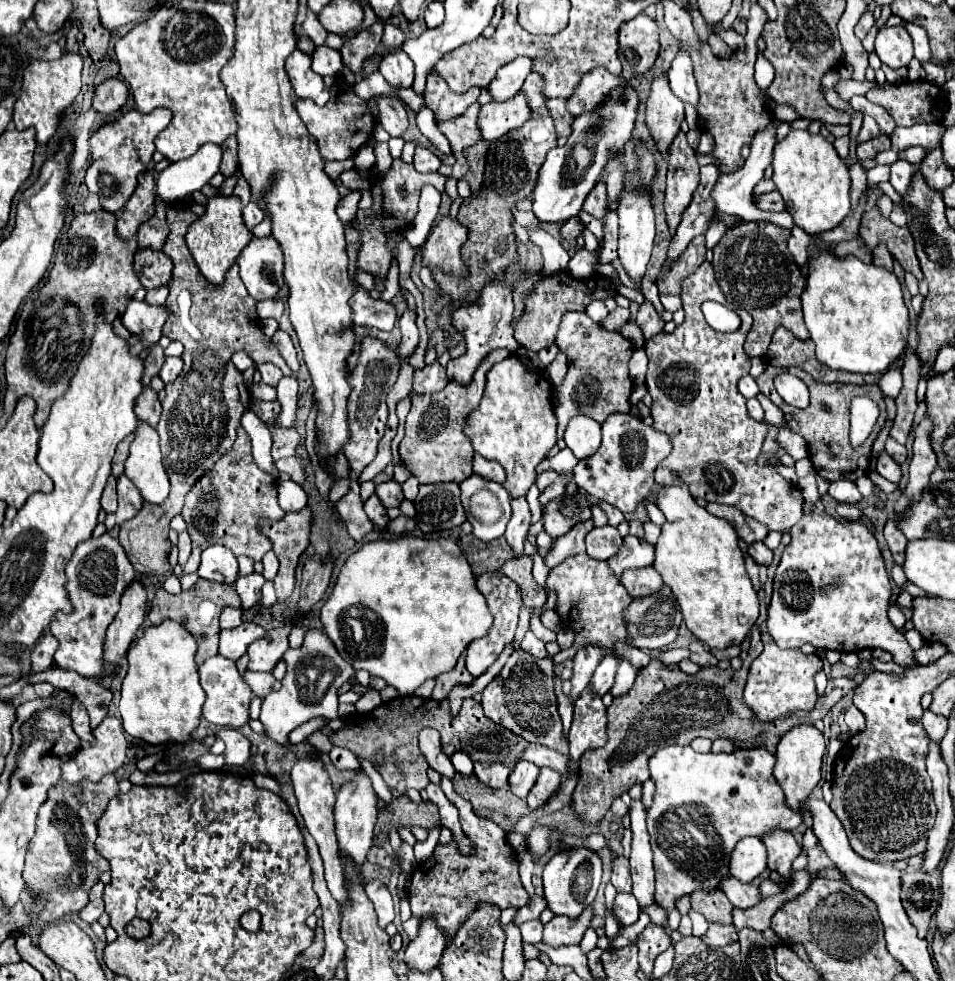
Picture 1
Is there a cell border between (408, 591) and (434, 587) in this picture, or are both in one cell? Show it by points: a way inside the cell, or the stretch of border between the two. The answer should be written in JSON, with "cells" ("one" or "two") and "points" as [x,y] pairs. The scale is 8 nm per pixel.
{"cells":"one","points":[[418,582]]}

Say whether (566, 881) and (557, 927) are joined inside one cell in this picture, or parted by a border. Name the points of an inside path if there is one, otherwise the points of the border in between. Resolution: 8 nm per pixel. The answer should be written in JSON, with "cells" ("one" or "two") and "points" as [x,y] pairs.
{"cells":"two","points":[[554,916],[562,915],[568,917],[570,920],[577,920],[581,916],[581,913],[584,913],[584,910],[591,906]]}

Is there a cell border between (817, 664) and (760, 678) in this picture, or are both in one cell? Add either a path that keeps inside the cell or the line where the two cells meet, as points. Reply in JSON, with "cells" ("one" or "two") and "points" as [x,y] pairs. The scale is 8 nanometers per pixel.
{"cells":"one","points":[[766,672]]}

